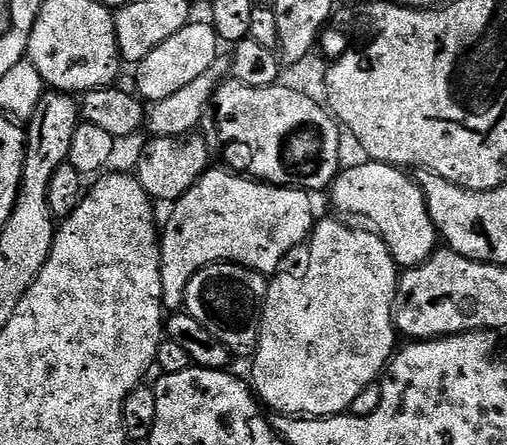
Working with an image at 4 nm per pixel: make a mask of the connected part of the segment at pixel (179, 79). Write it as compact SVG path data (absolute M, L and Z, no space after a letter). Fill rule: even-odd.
M191 20L187 26L180 28L180 32L176 32L176 36L164 40L160 48L152 48L152 52L148 52L148 56L144 56L144 60L137 63L138 94L147 103L153 104L172 96L172 92L180 92L180 88L192 84L196 76L201 76L208 72L208 68L212 68L212 64L220 57L218 49L218 33L209 21Z

